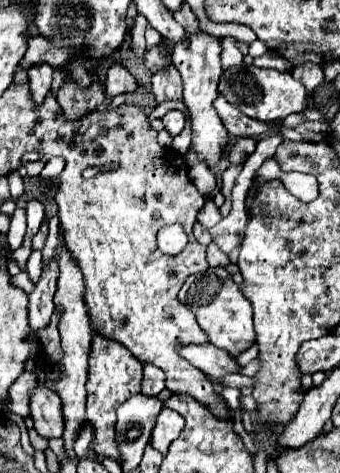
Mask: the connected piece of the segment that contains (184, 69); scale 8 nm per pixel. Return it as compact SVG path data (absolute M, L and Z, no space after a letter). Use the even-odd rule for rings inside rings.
M204 32L188 36L188 46L184 46L182 42L178 42L172 50L174 56L174 66L178 68L180 76L182 76L182 84L184 84L184 94L182 94L182 102L188 108L190 114L190 122L192 122L192 142L190 142L190 150L194 150L198 154L198 158L202 162L208 164L208 168L214 168L220 160L220 156L224 154L224 148L228 144L228 132L224 128L224 124L220 122L212 102L218 96L218 78L222 74L222 66L220 66L220 42L214 36L208 36Z

